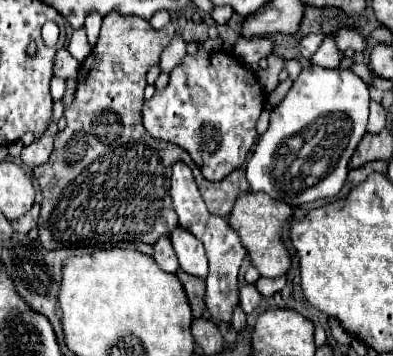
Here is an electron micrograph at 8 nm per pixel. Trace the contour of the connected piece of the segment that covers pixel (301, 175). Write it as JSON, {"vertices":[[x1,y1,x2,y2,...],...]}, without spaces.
{"vertices":[[317,65,303,67,285,99,271,111,267,131,259,135,255,143,255,151,247,163,251,191,263,191,291,207,337,195,345,185,351,155,367,131,367,117,369,87,361,77,349,69,323,69]]}

